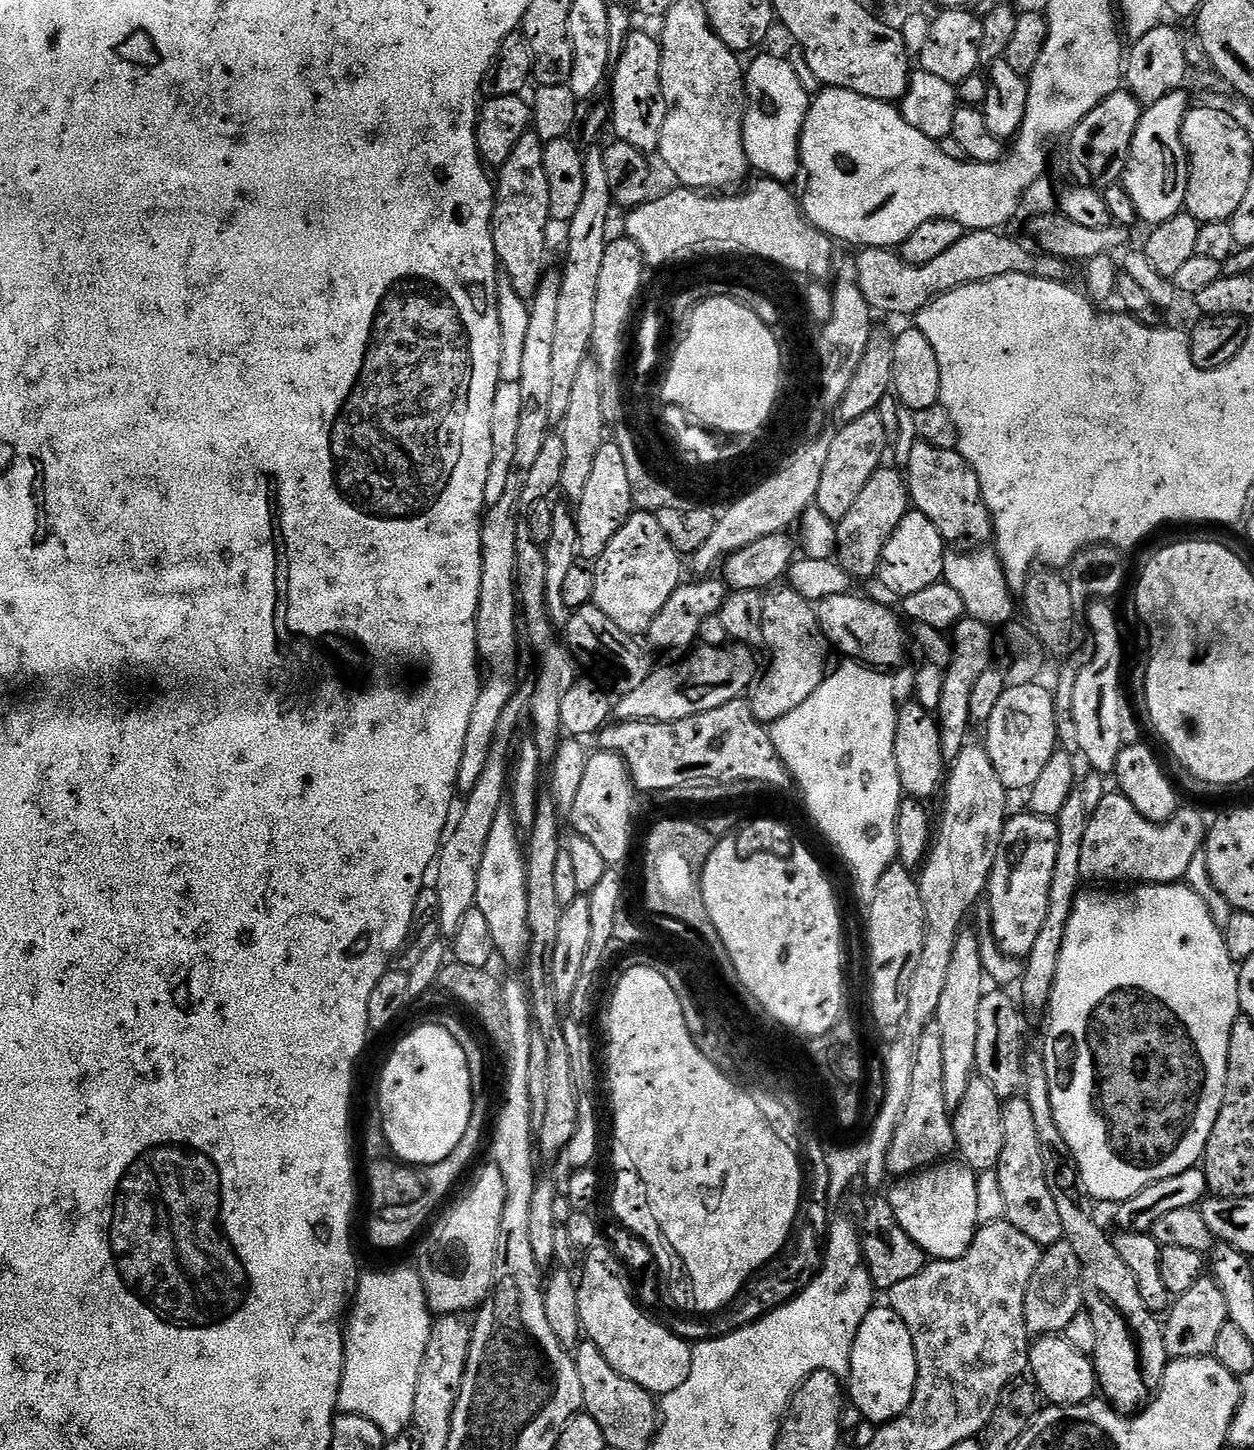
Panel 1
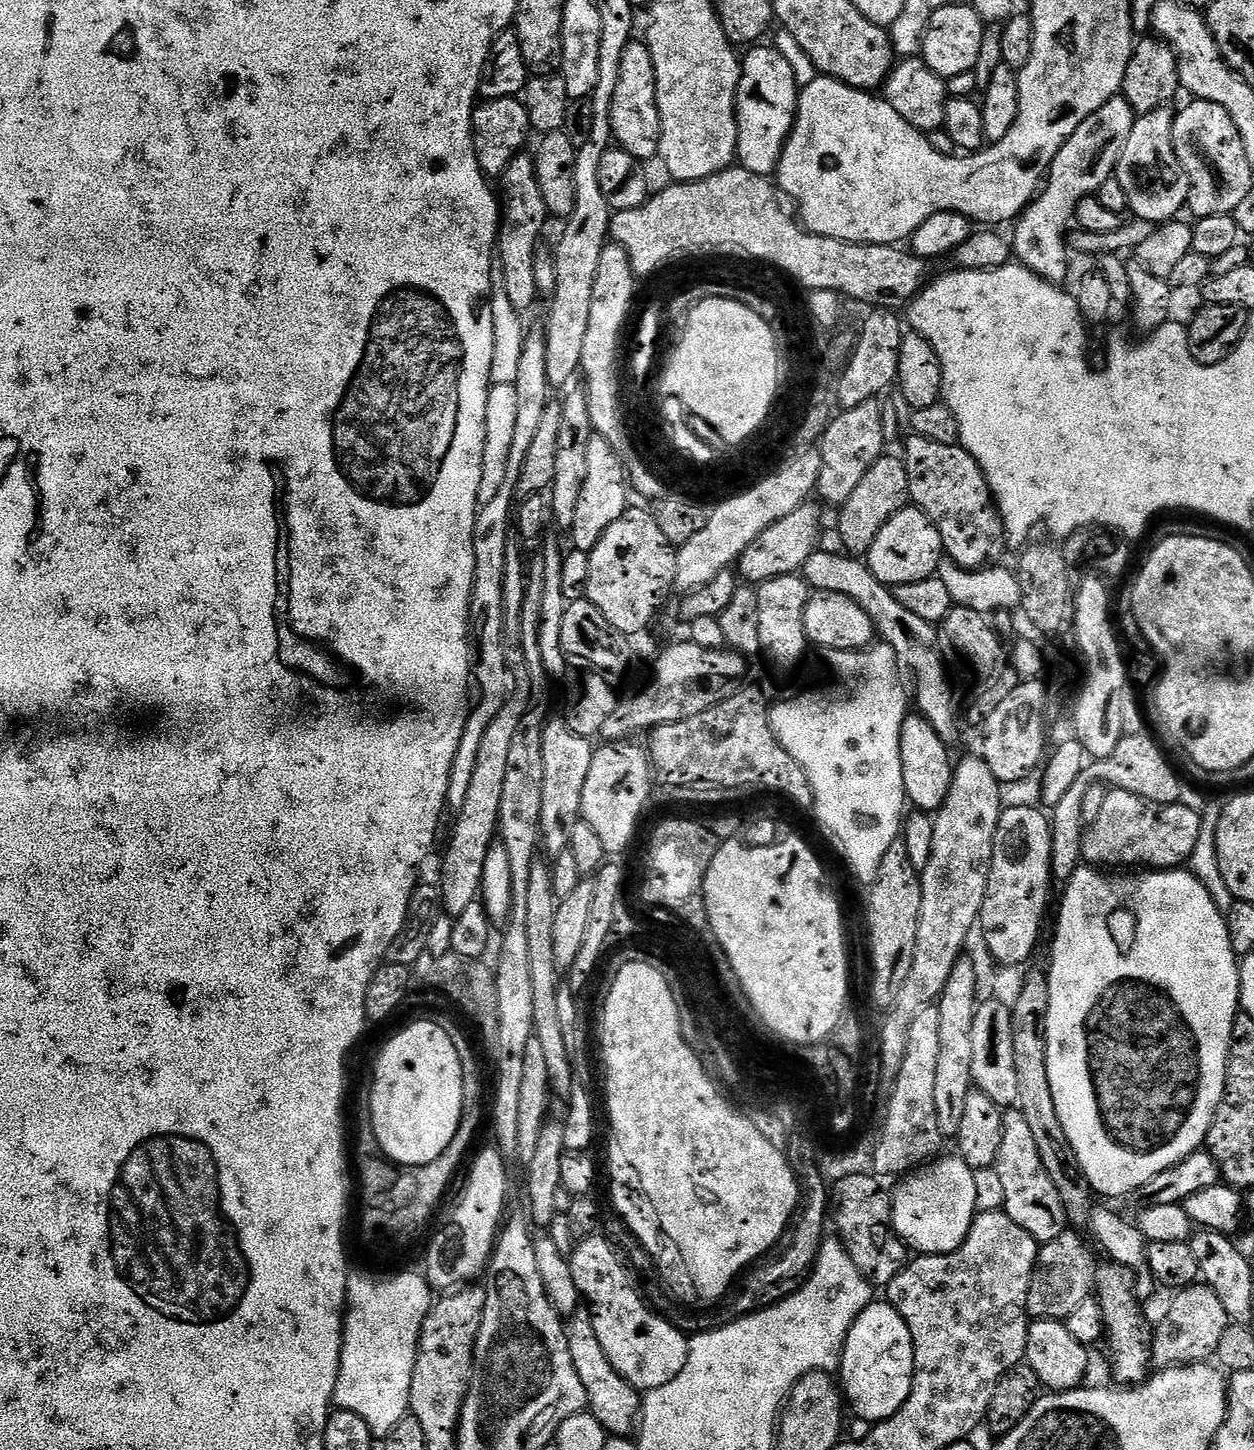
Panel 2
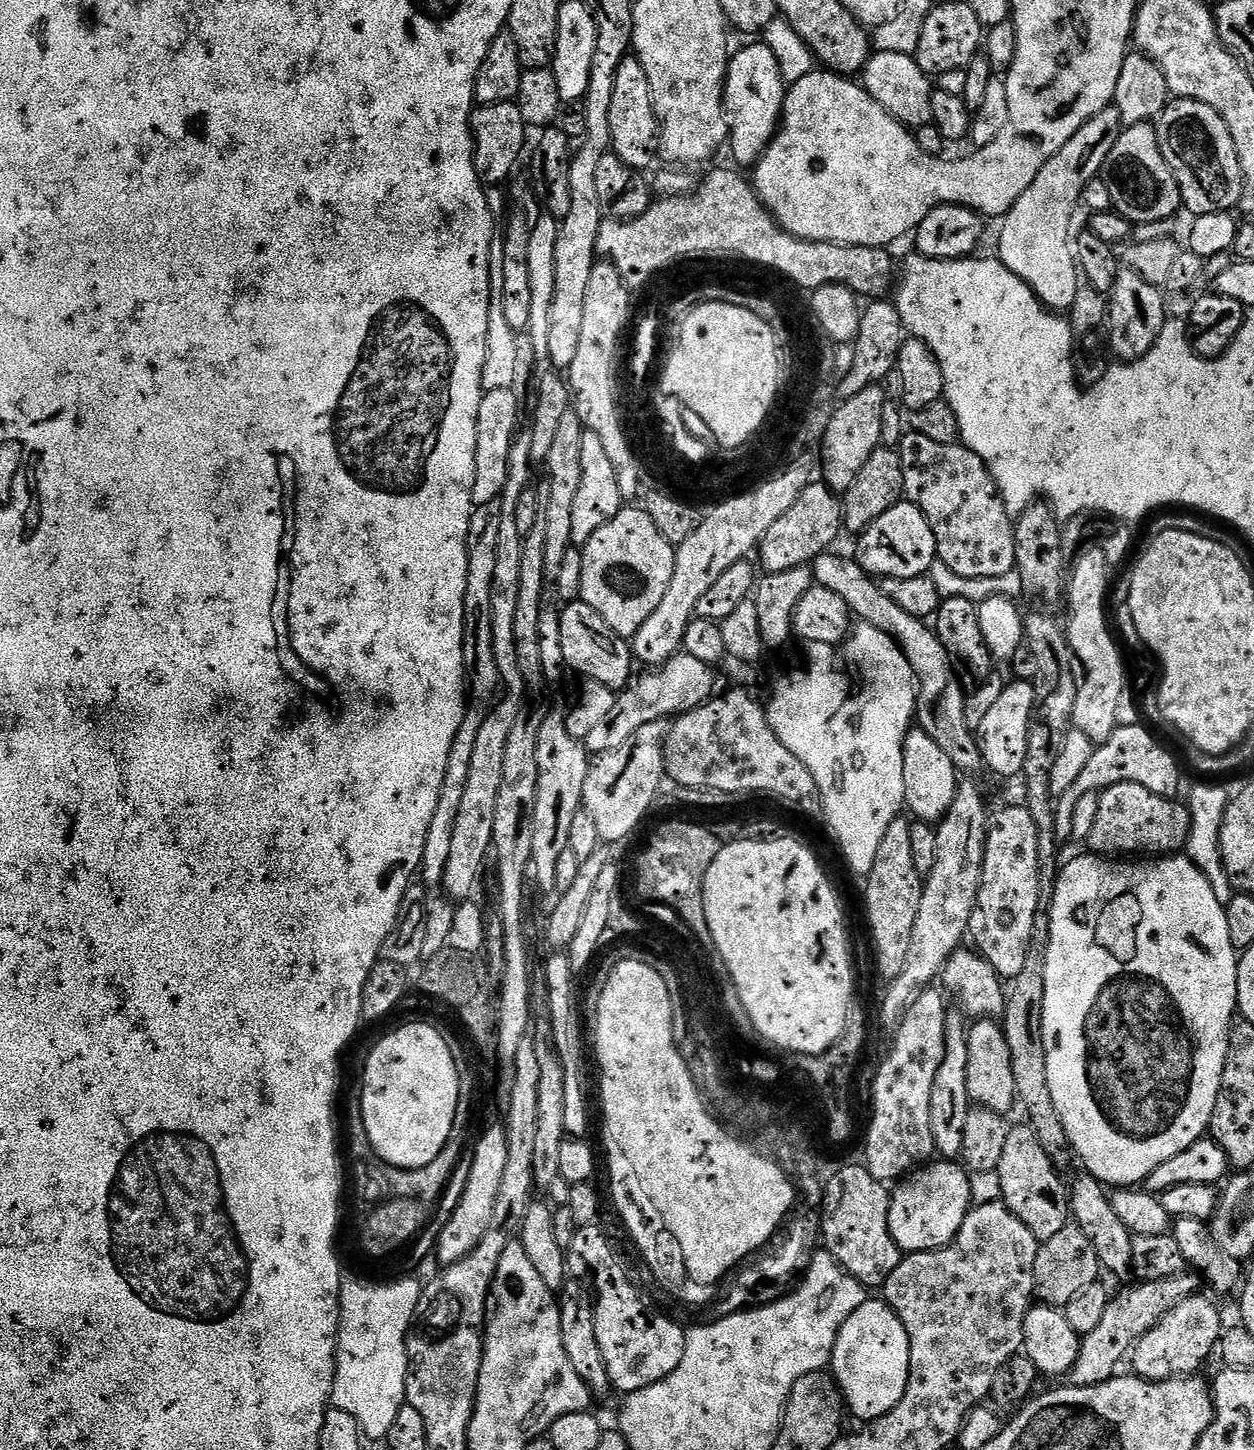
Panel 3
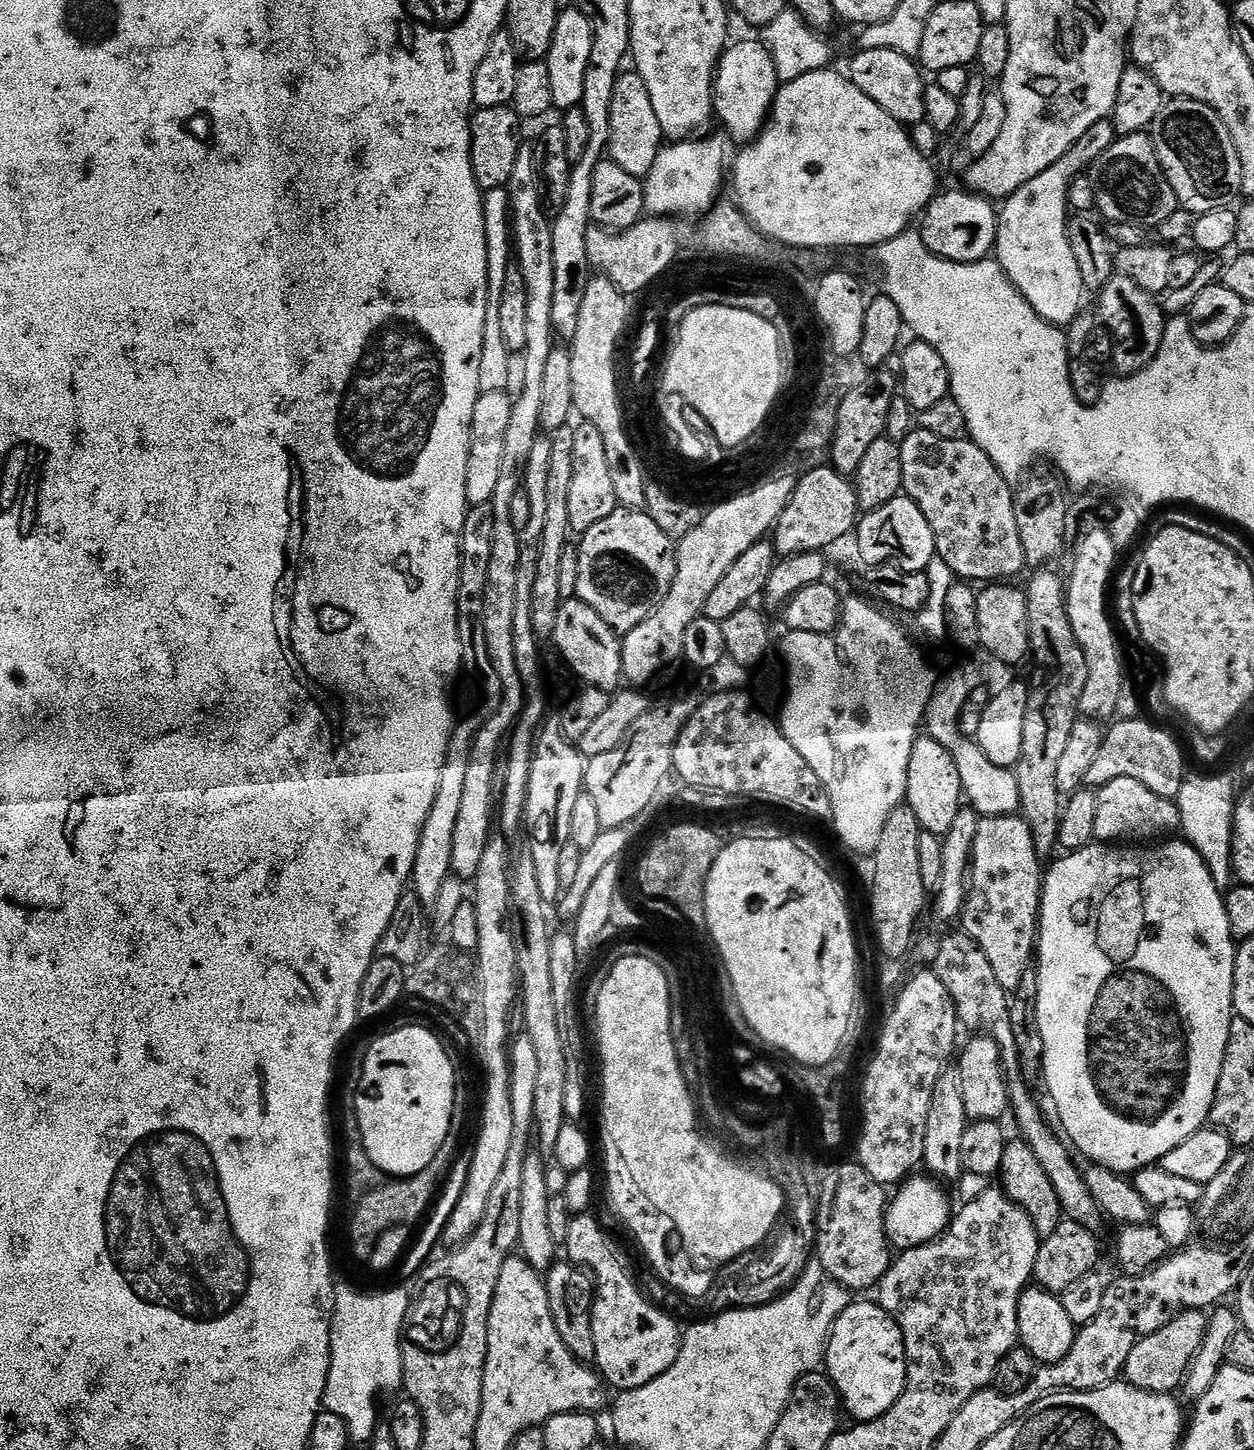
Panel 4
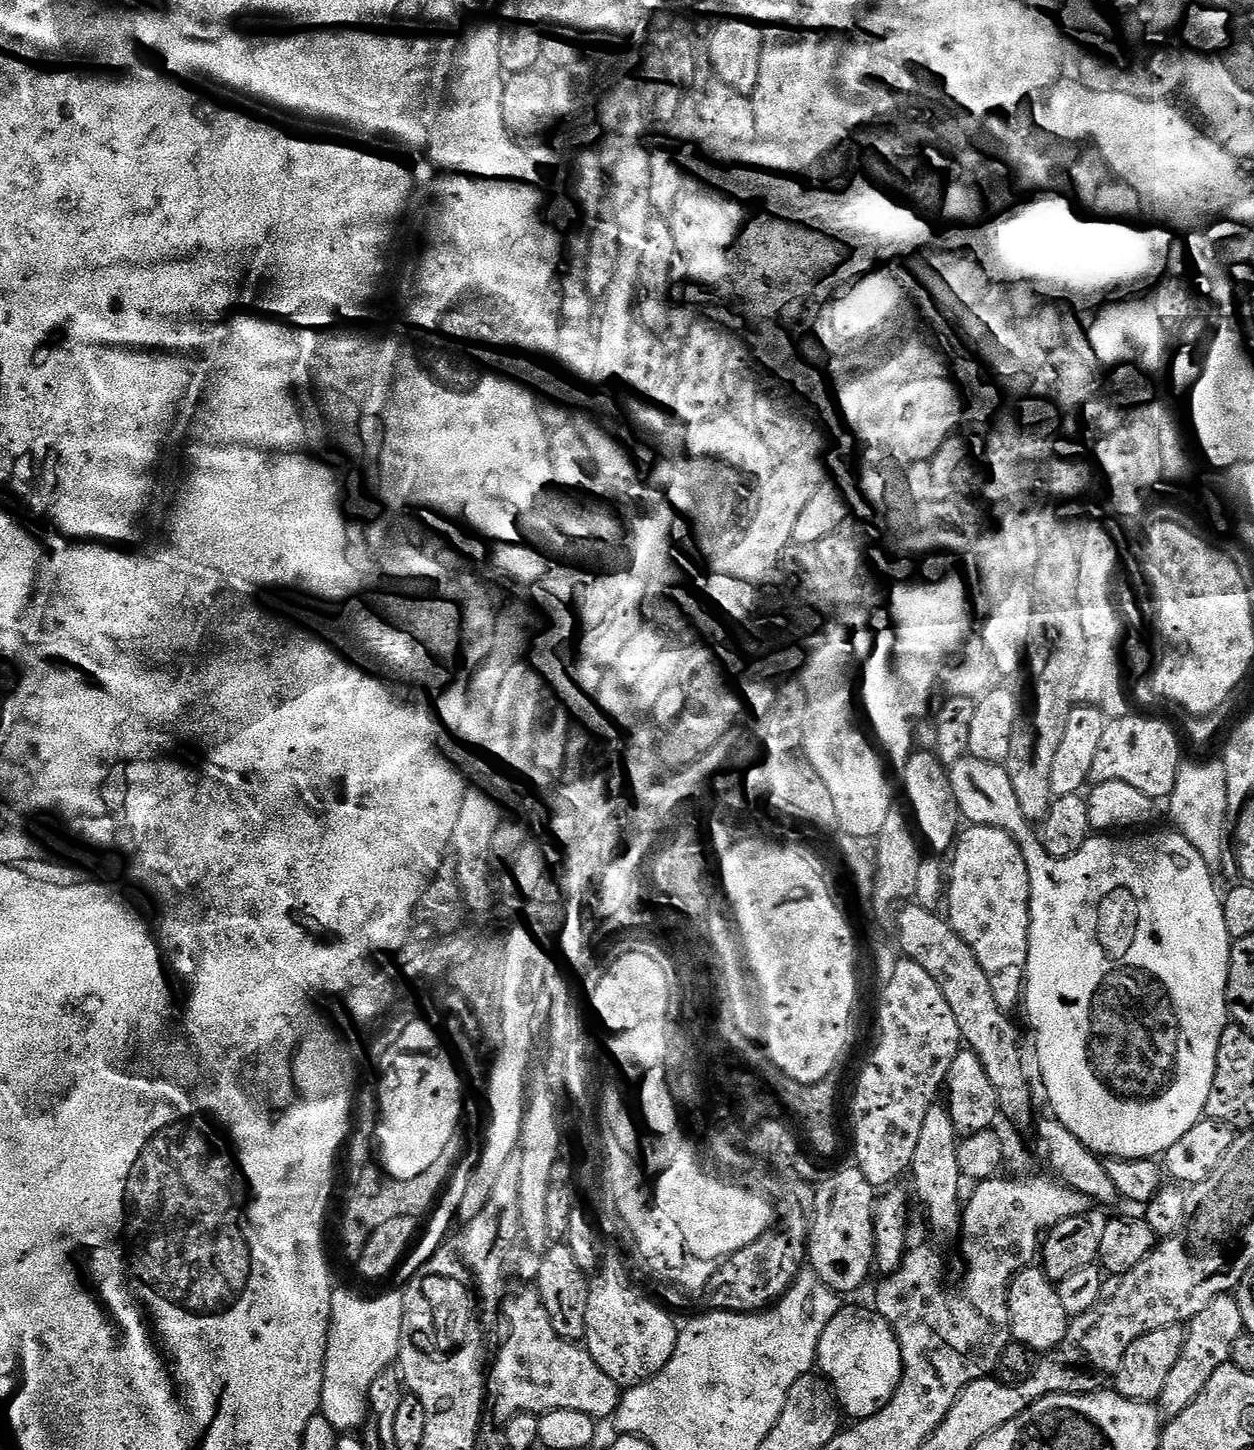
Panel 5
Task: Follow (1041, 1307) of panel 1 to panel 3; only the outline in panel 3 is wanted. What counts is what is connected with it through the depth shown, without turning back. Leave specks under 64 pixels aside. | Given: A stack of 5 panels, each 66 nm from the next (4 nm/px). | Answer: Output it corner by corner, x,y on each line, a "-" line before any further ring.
1069,1222
1054,1238
1040,1244
1034,1258
1034,1296
1039,1303
1063,1310
1078,1298
1078,1294
1082,1294
1082,1290
1086,1290
1086,1286
1097,1283
1101,1276
1100,1259
1098,1254
1094,1254
1090,1238
1082,1234
1075,1222

